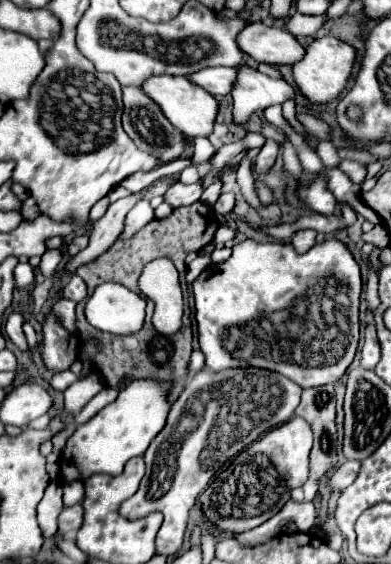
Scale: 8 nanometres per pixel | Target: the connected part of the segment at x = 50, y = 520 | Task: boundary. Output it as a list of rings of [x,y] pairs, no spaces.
[[[51,482],[47,486],[43,500],[39,502],[39,524],[41,524],[43,538],[51,538],[57,532],[57,516],[63,510],[61,490],[63,488],[61,488],[59,482]]]

